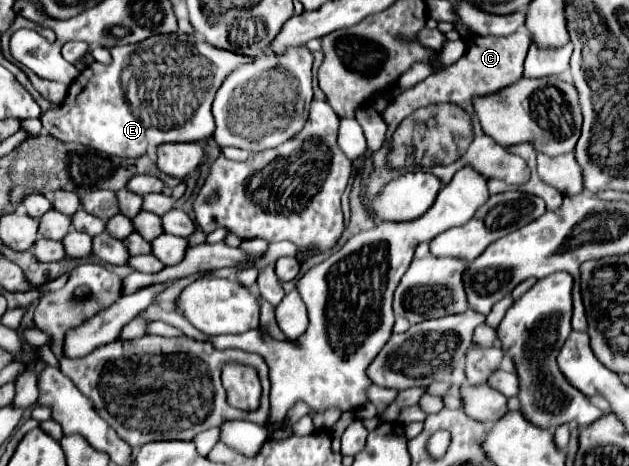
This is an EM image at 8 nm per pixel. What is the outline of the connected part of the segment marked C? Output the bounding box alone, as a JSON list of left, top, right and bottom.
[382,31,530,135]

